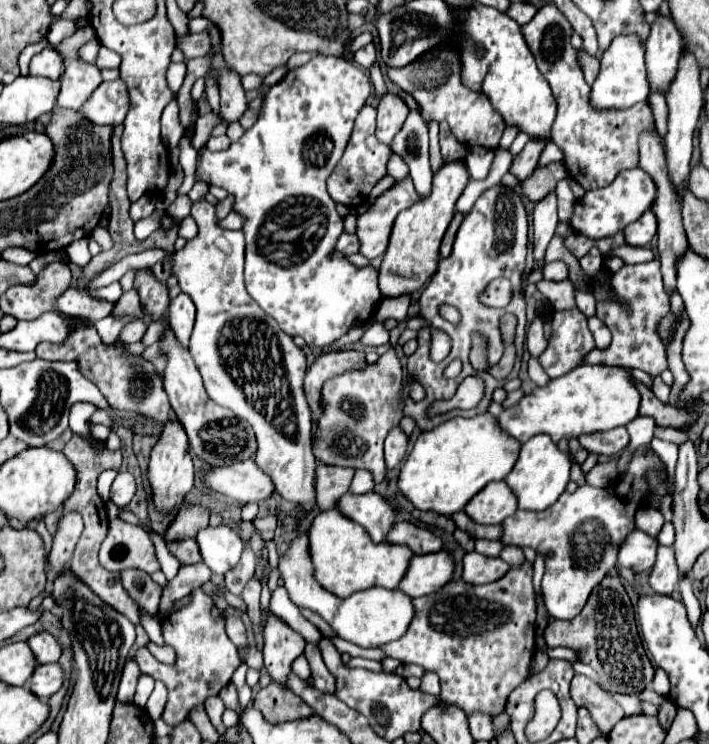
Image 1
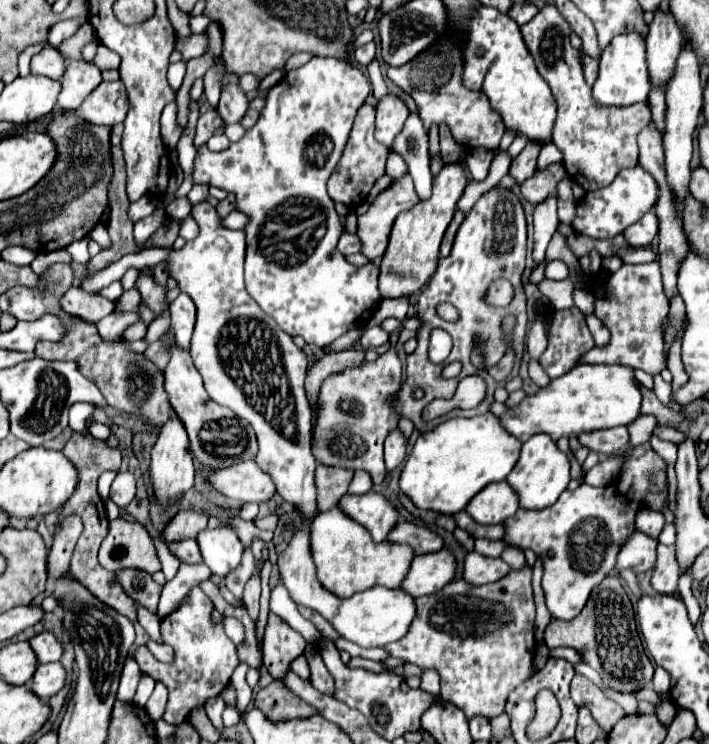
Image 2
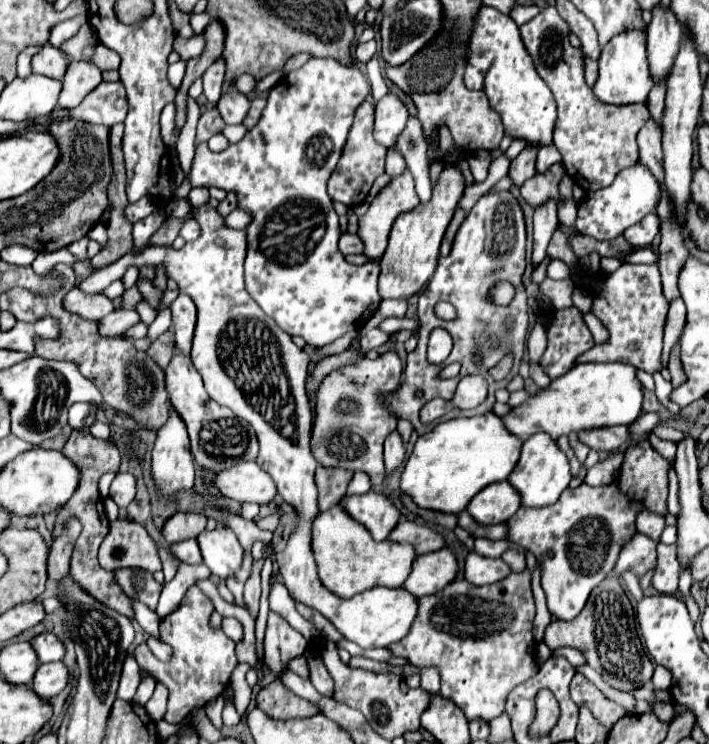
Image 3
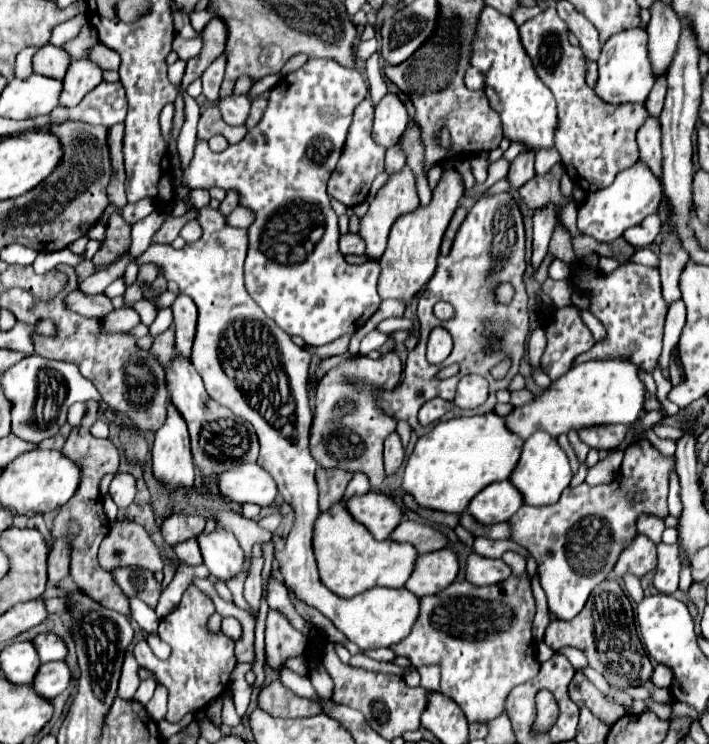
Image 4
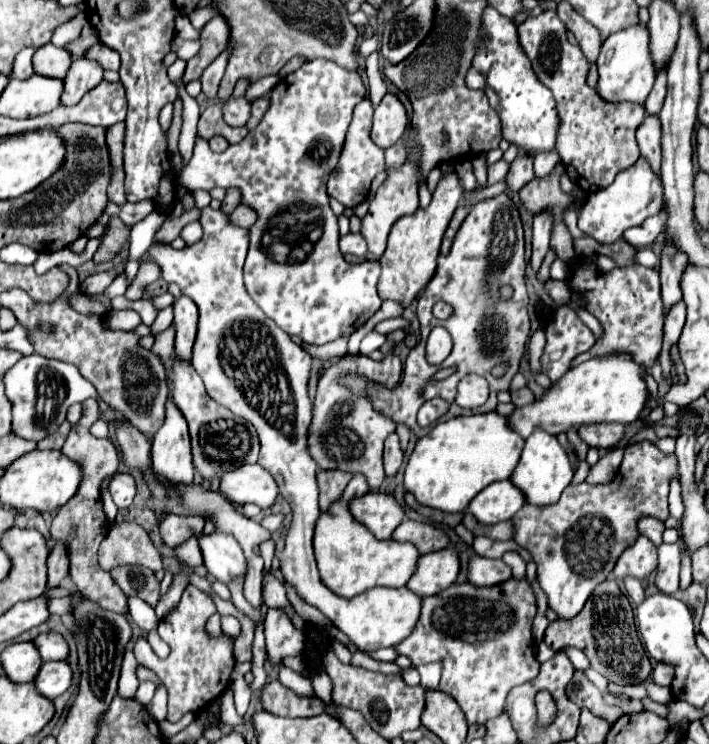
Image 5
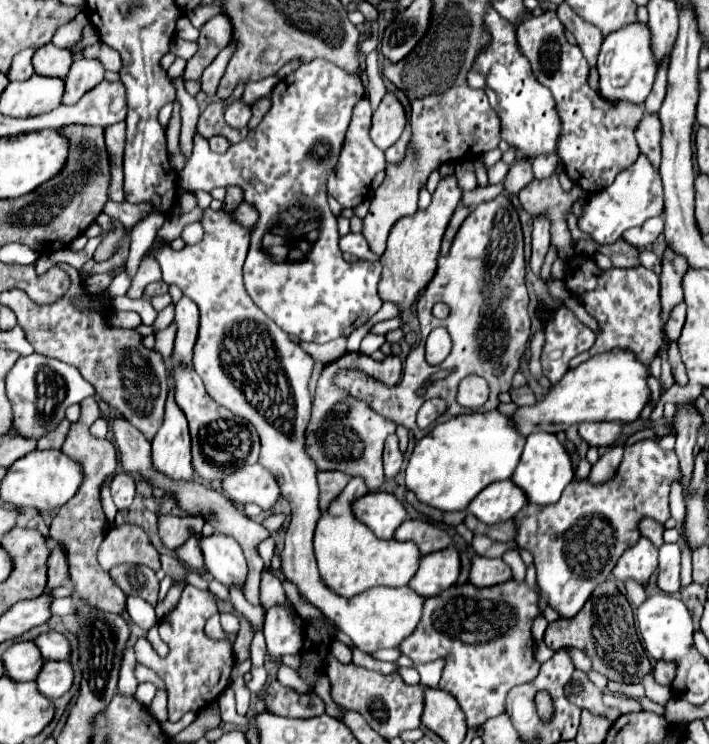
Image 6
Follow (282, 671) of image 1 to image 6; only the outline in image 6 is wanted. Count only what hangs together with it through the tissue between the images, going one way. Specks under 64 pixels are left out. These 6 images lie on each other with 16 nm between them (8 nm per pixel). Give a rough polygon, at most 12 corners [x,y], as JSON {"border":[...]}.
{"border":[[286,606],[266,612],[266,648],[274,662],[300,654],[304,632]]}

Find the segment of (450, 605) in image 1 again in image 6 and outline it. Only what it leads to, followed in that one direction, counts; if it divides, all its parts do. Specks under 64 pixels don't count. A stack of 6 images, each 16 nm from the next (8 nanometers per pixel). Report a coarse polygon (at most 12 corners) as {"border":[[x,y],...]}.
{"border":[[526,582],[424,598],[398,650],[444,660],[468,726],[536,678]]}

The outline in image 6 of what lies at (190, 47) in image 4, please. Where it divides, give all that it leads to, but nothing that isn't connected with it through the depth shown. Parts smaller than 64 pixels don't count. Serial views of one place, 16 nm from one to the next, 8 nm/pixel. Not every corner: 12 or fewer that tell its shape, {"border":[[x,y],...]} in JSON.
{"border":[[174,38],[170,50],[188,60],[198,52],[198,42]]}

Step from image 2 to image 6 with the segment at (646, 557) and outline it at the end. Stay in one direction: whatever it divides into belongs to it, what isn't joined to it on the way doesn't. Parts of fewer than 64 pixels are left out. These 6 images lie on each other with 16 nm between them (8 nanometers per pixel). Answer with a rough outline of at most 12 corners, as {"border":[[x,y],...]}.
{"border":[[640,536],[612,574],[644,584],[658,568],[658,548]]}

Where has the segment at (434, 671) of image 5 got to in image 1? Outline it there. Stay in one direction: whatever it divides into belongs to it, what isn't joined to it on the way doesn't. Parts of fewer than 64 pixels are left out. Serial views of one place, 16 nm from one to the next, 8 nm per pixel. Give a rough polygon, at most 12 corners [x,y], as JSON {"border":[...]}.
{"border":[[426,672],[420,690],[440,694],[438,676]]}

